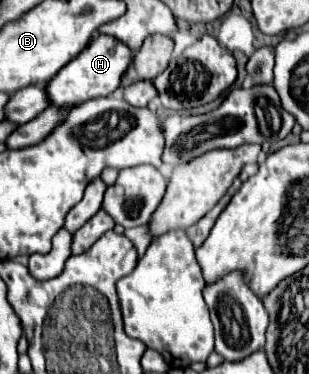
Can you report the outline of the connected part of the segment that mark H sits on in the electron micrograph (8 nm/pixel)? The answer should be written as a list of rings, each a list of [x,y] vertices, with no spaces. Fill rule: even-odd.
[[[98,34],[76,56],[76,60],[70,60],[70,64],[66,64],[66,68],[62,68],[62,72],[58,72],[58,76],[54,76],[54,80],[46,84],[46,96],[50,104],[58,108],[70,108],[86,100],[108,96],[120,86],[120,78],[128,66],[130,66],[130,48],[114,36]]]

